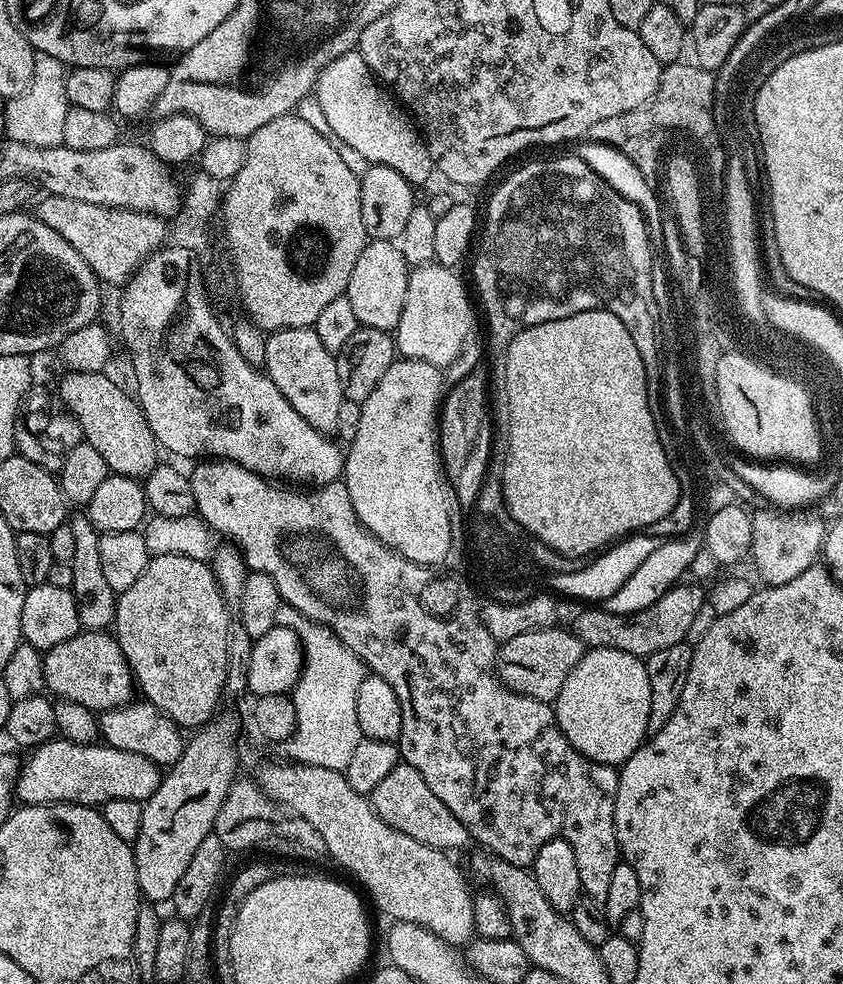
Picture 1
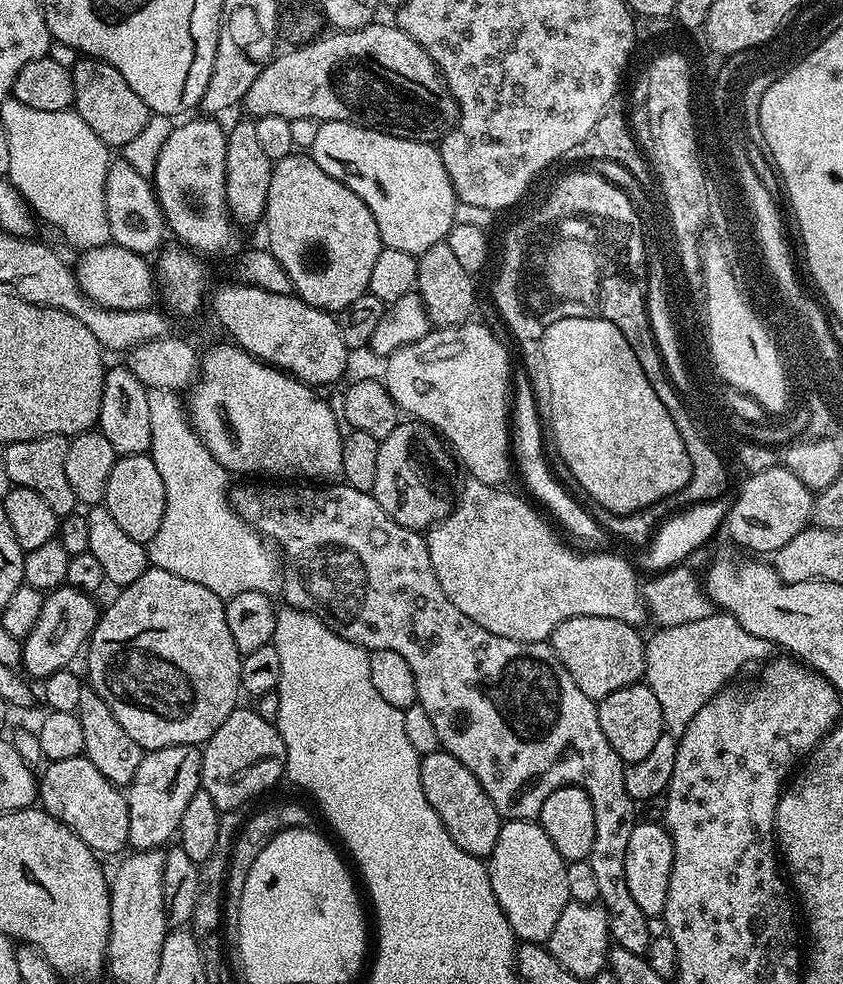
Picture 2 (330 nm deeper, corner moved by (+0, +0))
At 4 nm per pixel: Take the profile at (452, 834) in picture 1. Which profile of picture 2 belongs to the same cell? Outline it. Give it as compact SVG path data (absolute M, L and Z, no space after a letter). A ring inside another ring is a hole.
M437 750L421 756L420 781L422 782L422 794L426 794L426 802L434 806L434 814L442 818L442 826L466 850L466 854L474 854L481 858L492 855L494 842L498 842L498 830L502 818L498 810L494 810L494 802L490 802L488 795L482 790L478 778L454 758L454 754L443 750Z

